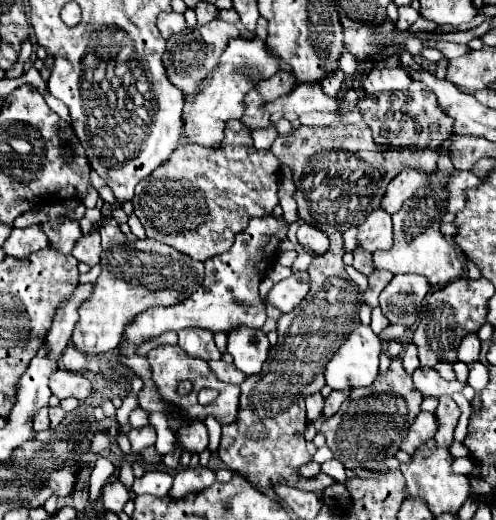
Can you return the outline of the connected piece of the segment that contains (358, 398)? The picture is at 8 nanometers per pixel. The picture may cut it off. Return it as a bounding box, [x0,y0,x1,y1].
[321,359,423,469]

